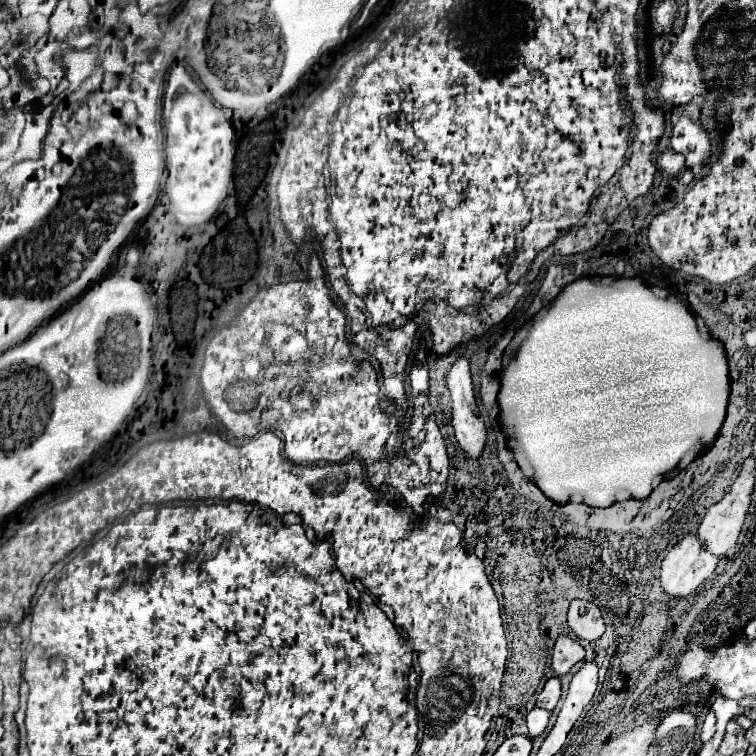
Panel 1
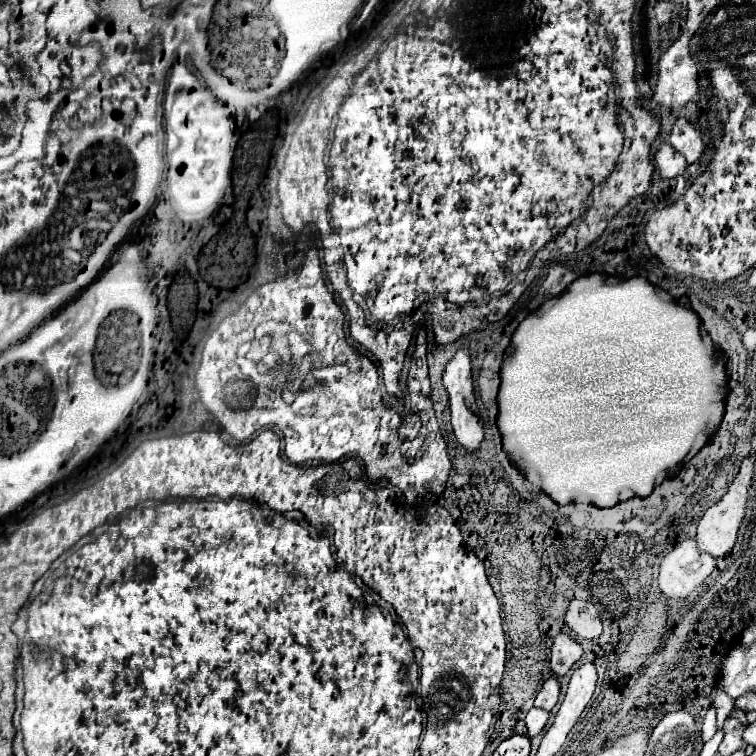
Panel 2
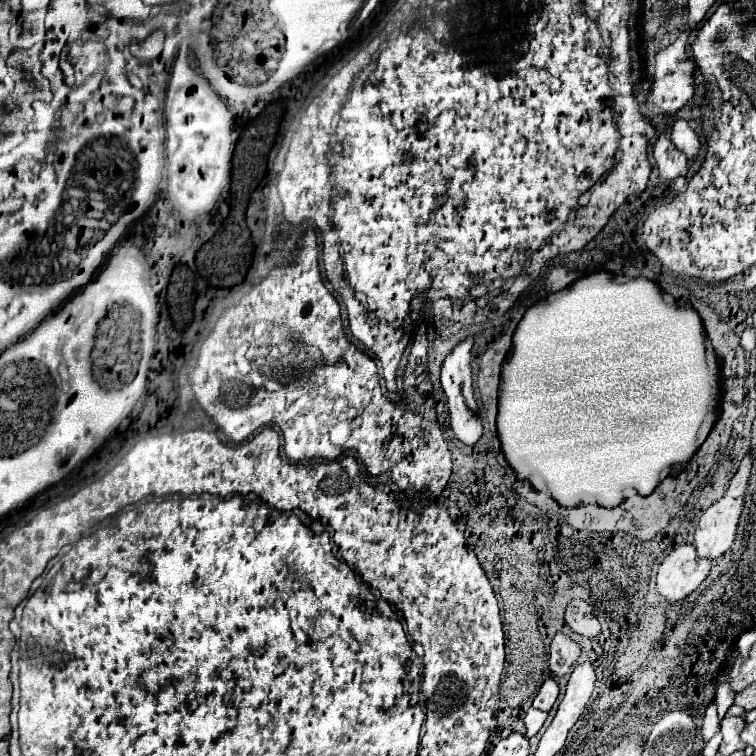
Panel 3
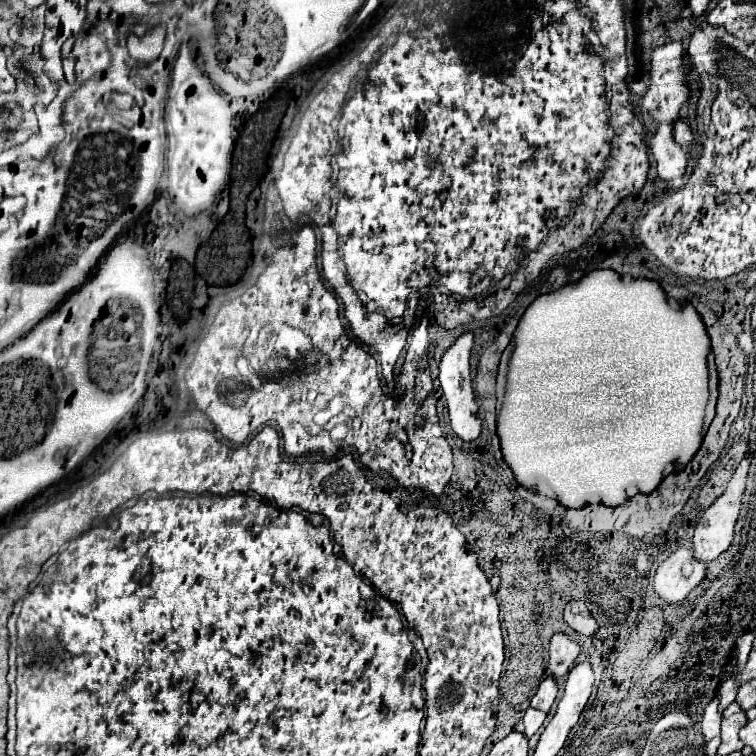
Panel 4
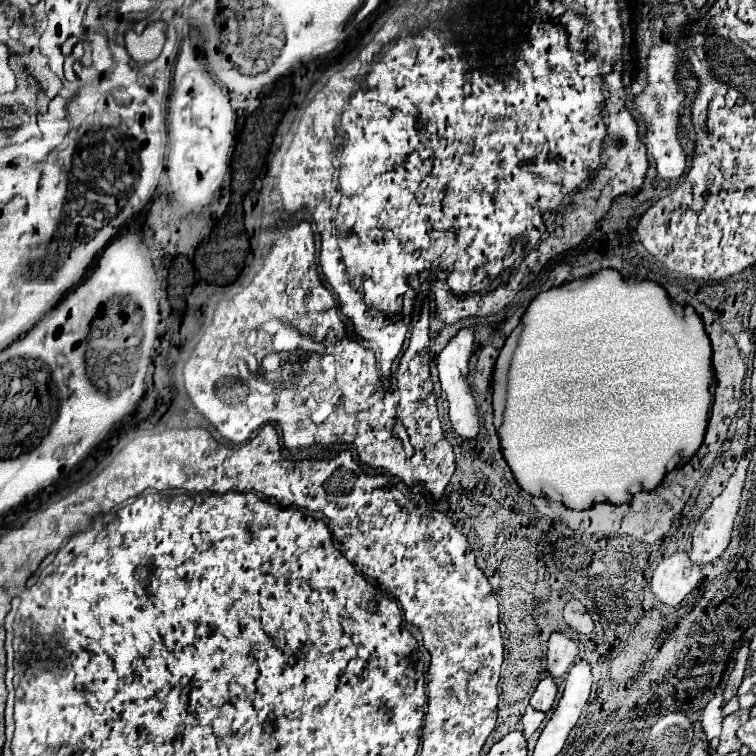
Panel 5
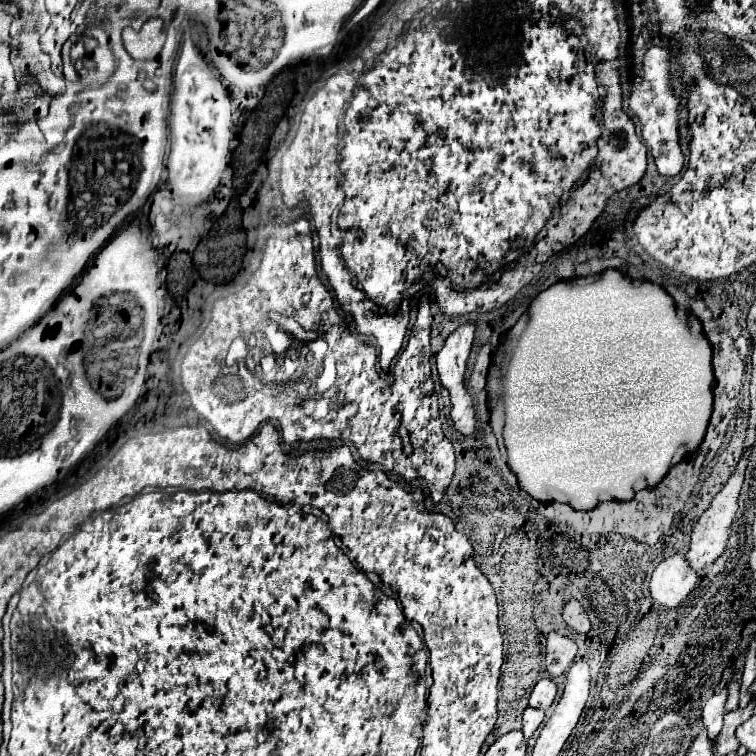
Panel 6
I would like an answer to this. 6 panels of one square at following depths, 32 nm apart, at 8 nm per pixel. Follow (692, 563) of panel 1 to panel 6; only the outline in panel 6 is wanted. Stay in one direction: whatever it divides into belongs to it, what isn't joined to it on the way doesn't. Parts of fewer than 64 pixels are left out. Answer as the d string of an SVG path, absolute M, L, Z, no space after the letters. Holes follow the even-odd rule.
M674 554L662 560L650 580L650 592L654 602L676 608L696 586L700 574L690 568L684 554Z

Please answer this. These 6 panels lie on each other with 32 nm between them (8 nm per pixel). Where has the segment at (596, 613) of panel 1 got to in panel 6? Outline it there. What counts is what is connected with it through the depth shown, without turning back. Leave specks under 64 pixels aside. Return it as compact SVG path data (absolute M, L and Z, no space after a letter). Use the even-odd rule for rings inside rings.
M570 600L566 606L564 606L564 620L570 628L574 628L576 632L580 634L588 634L592 624L590 624L590 618L586 616L582 604L578 600Z

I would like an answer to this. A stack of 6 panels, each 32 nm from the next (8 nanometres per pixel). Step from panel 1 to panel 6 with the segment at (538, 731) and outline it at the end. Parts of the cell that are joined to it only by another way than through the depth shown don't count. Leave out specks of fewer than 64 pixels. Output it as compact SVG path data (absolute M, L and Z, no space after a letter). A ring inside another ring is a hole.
M528 706L524 710L524 716L522 716L522 732L524 732L524 738L530 738L536 732L536 728L542 724L542 720L544 720L544 712Z

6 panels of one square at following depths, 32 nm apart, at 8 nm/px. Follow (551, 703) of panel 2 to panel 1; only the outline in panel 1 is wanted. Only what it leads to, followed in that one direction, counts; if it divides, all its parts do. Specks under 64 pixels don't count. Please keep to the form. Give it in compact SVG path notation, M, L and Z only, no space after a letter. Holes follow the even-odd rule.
M550 678L546 682L546 686L544 686L544 690L540 692L536 706L544 708L544 710L554 710L556 704L558 704L558 700L560 700L560 692L562 692L560 690L560 680L558 678Z

